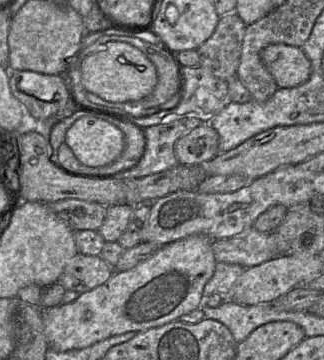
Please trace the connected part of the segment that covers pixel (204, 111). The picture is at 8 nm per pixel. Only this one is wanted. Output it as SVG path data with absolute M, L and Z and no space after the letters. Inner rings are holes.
M181 66L181 100L176 107L170 110L164 110L155 113L146 113L140 116L134 116L130 121L145 127L159 124L165 120L173 120L185 114L195 114L202 123L210 123L215 115L217 115L226 105L231 102L228 92L228 81L216 77L212 71L203 67Z

